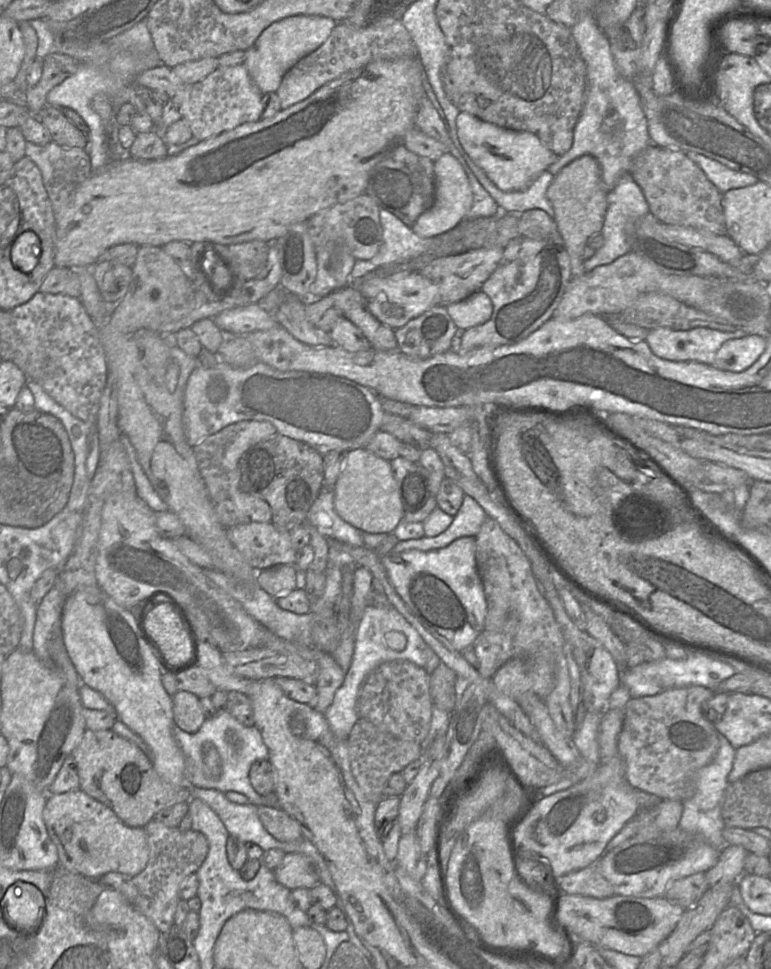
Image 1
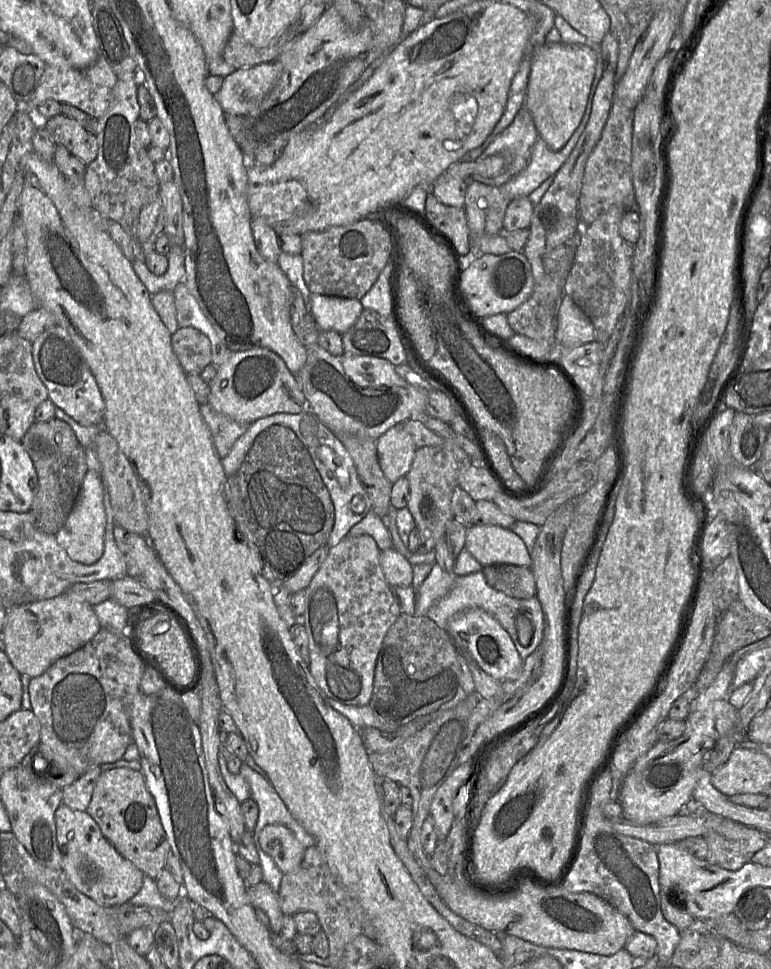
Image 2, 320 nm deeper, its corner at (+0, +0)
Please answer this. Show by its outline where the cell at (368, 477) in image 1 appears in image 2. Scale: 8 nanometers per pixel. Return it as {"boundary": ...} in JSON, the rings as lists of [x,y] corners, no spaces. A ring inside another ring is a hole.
{"boundary":[[[318,343],[305,347],[307,360],[296,374],[296,378],[305,395],[307,410],[314,413],[335,435],[356,434],[378,440],[388,429],[396,425],[428,416],[425,414],[428,391],[437,388],[435,383],[430,383],[430,386],[411,384],[396,373],[394,365],[384,359],[357,356],[346,352],[334,356]]]}

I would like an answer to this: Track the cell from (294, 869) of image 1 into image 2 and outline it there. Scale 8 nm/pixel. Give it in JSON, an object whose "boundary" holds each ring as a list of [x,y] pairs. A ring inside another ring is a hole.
{"boundary":[[[260,882],[247,887],[246,895],[250,905],[254,909],[260,909],[267,916],[271,933],[280,933],[284,914],[280,909],[278,893],[272,891],[268,884]]]}

